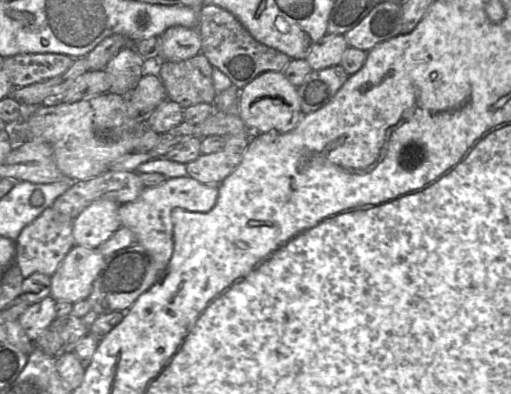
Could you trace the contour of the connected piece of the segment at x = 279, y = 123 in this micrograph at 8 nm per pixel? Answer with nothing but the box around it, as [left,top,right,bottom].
[239,71,303,134]

